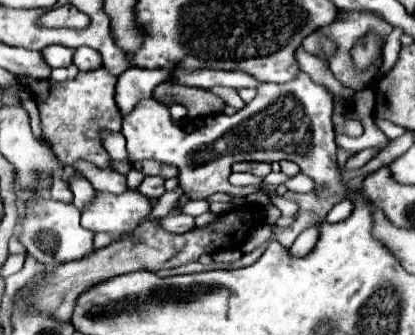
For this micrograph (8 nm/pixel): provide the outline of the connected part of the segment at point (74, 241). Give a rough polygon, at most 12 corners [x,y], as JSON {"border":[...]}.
{"border":[[25,202],[19,240],[45,266],[95,252],[73,204]]}

